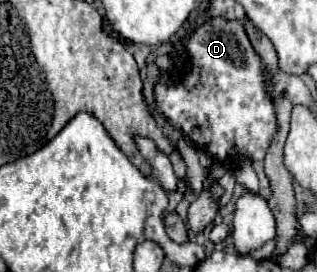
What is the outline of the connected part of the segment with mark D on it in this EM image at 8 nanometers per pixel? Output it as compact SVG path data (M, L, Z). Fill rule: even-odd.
M207 19L187 45L193 69L183 81L171 87L157 83L155 99L159 111L171 125L191 135L193 141L213 157L229 161L235 167L237 157L263 159L277 129L271 95L265 93L261 61L255 55L247 33L239 21Z

